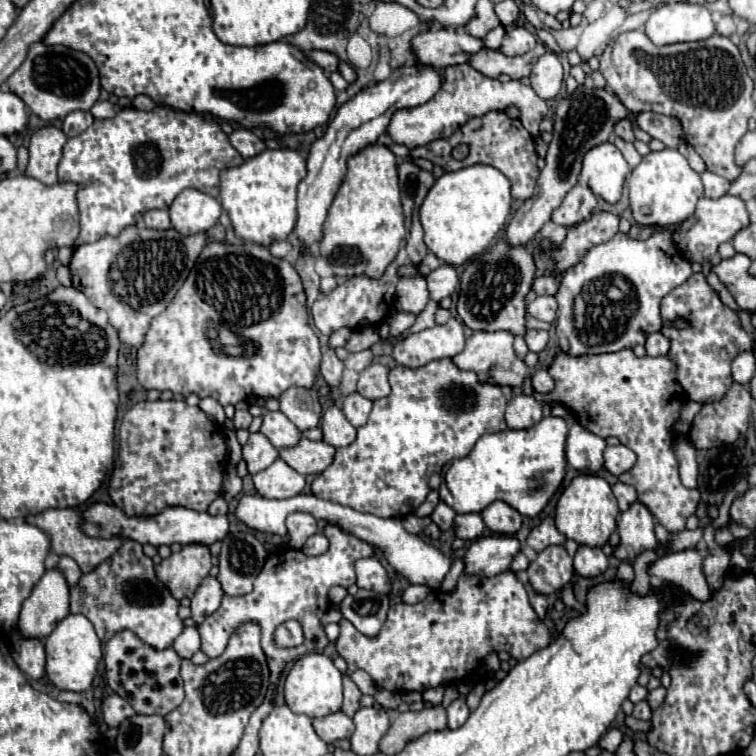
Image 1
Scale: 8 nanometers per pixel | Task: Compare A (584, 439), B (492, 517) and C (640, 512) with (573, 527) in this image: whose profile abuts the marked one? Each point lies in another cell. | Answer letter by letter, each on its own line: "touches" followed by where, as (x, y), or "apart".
A: touches (590, 473)
B: apart
C: touches (617, 520)

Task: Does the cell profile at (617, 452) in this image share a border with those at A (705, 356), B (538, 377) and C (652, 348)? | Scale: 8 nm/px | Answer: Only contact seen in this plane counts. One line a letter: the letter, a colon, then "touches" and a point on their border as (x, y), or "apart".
A: apart
B: apart
C: apart

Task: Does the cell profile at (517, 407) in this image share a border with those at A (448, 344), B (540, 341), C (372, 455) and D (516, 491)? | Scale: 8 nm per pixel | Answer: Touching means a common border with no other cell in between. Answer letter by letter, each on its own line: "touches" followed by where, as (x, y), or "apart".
A: apart
B: apart
C: touches (505, 410)
D: touches (526, 428)

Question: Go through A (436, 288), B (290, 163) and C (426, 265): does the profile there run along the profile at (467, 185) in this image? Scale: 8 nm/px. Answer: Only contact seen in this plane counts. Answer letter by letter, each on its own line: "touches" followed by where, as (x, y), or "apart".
A: touches (451, 265)
B: apart
C: touches (436, 255)

